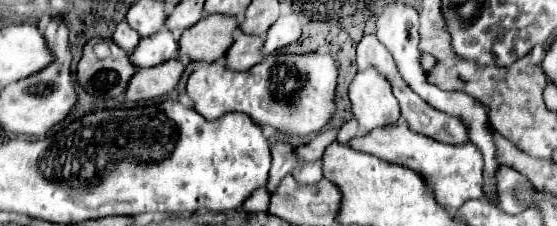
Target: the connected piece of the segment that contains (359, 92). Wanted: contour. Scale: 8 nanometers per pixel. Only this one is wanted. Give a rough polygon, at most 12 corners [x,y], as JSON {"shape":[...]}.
{"shape":[[375,68],[349,86],[359,134],[401,116],[391,84]]}

